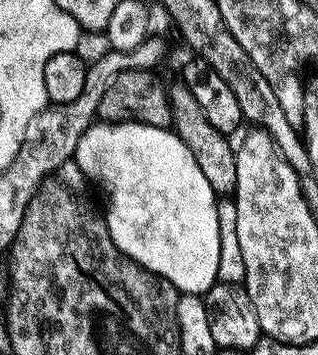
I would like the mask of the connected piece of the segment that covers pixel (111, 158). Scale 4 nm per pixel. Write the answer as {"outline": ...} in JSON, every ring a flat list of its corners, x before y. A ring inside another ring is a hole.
{"outline":[[125,119,120,125,96,123,90,125,77,143,74,158,77,167,88,182,103,188,107,196,105,216,113,243,129,259,169,279,180,294,206,295,219,281,217,259,221,259,221,231,217,231,217,194,209,187,209,179,201,175,193,151,181,143,170,128,162,129,142,125,139,121]]}

